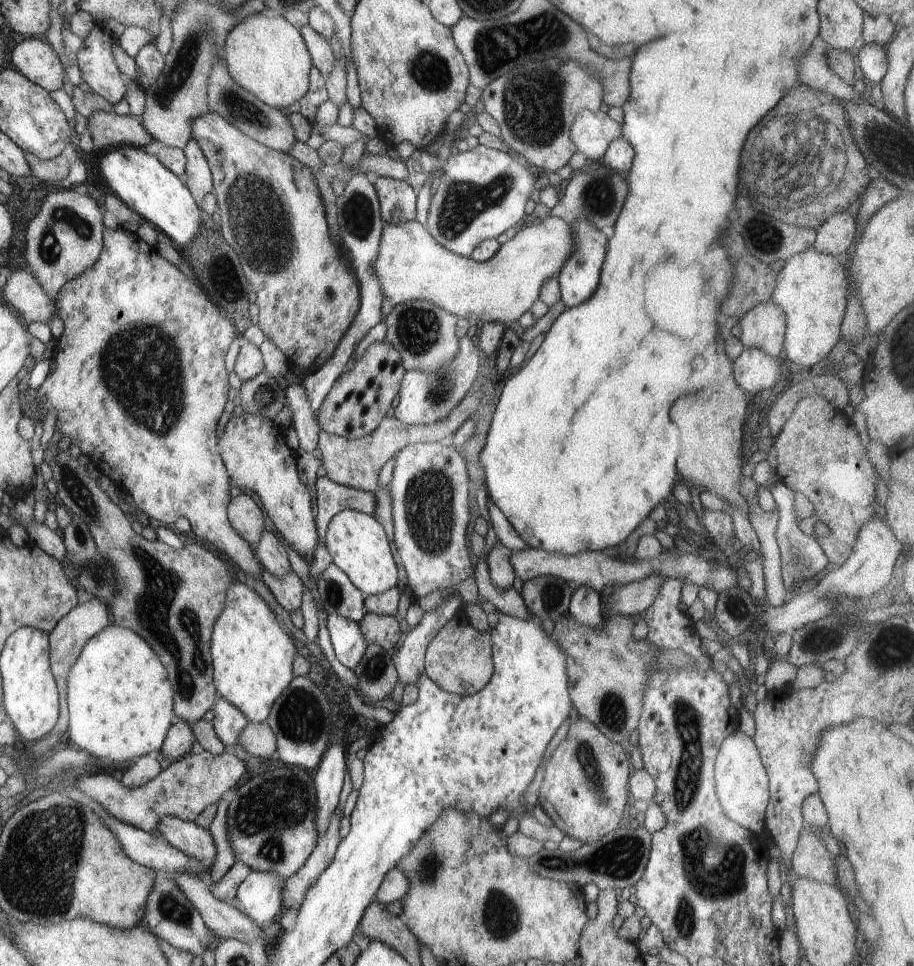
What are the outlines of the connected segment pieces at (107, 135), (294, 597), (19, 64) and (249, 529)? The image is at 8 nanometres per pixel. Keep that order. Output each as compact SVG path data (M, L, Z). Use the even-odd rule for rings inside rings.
M96 111L88 117L86 126L91 132L95 150L115 144L129 144L128 146L143 149L147 144L155 142L153 136L129 113L117 116L113 112Z
M262 569L261 581L271 591L275 600L287 613L299 609L304 586L296 574L289 570L283 578L273 576L271 572Z
M25 37L11 50L9 60L23 77L47 93L62 89L64 70L49 44Z
M247 494L230 498L226 507L229 525L249 545L254 546L264 530L263 514Z

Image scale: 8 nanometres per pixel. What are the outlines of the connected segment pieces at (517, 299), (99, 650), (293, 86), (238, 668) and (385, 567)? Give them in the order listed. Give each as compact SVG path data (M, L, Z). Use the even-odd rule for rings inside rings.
M555 216L541 219L540 224L530 224L517 230L511 240L501 244L500 248L484 262L473 262L471 258L457 256L439 246L427 234L424 226L415 220L399 222L399 224L384 223L379 236L379 246L375 252L375 260L371 260L371 272L379 282L380 292L393 306L412 299L424 299L438 308L445 310L457 319L465 318L468 322L485 323L501 322L509 326L533 306L538 300L541 284L555 277L563 262L567 260L573 248L572 224L564 222Z
M105 626L83 644L79 656L67 670L65 682L67 738L70 745L74 744L81 751L105 762L132 762L148 753L158 755L174 716L173 692L165 668L145 640L127 628Z
M261 12L243 17L227 32L223 42L222 58L235 84L247 90L265 105L284 109L299 101L308 92L308 75L312 61L299 30L285 18L265 17Z
M232 581L225 590L225 604L219 616L215 616L215 622L211 626L209 652L214 688L221 698L231 704L248 722L265 721L273 700L287 688L289 680L294 678L291 672L293 658L297 655L294 639L251 586L241 584L239 581Z
M344 509L334 514L325 531L324 545L333 564L364 596L377 595L396 586L397 568L381 524L371 515Z

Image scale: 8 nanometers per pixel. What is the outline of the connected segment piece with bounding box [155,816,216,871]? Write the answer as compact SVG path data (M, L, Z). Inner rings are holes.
M165 816L157 822L155 830L172 848L183 852L187 858L197 860L203 870L210 870L216 855L211 833L192 821Z

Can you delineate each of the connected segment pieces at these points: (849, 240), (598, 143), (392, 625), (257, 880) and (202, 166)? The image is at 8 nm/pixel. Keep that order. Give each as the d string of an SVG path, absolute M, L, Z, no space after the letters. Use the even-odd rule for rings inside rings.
M845 211L831 215L817 228L812 248L826 255L844 258L857 238L856 220Z
M605 109L596 112L579 110L569 127L569 138L589 162L601 161L609 142L620 134L620 124L607 116Z
M369 612L359 620L358 626L366 645L377 644L383 650L393 650L402 631L397 626L394 616L375 615Z
M253 870L239 884L234 897L234 905L245 916L260 927L268 925L273 917L283 908L283 887L279 883L283 881L275 872Z
M191 138L182 149L185 156L185 186L199 203L205 194L212 193L212 178L205 156Z

